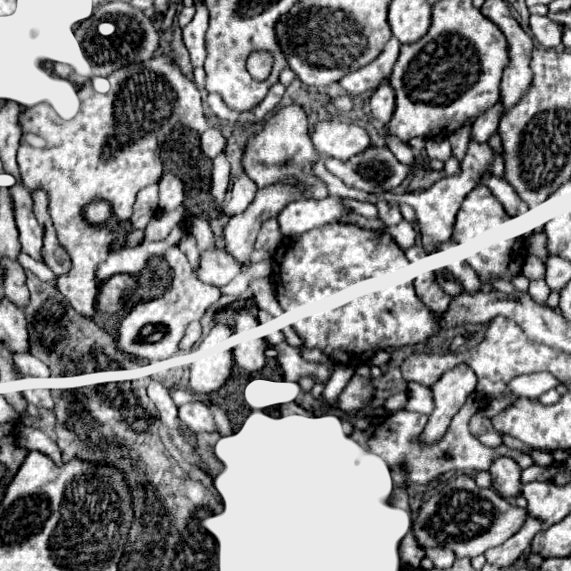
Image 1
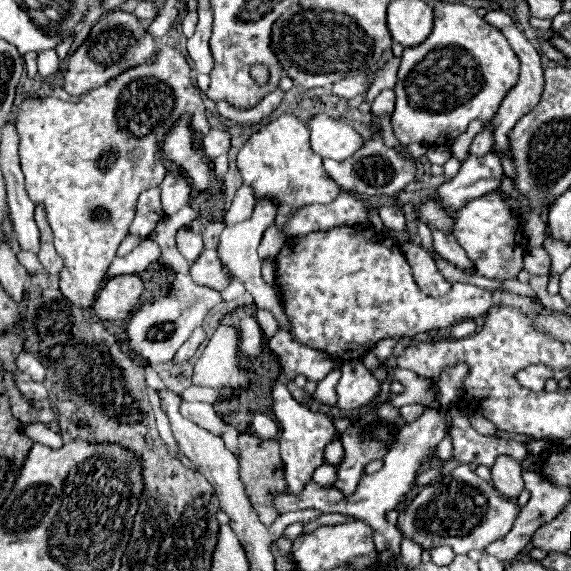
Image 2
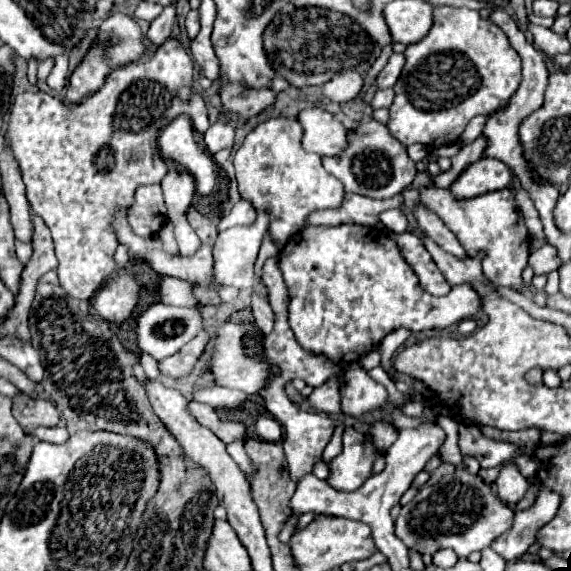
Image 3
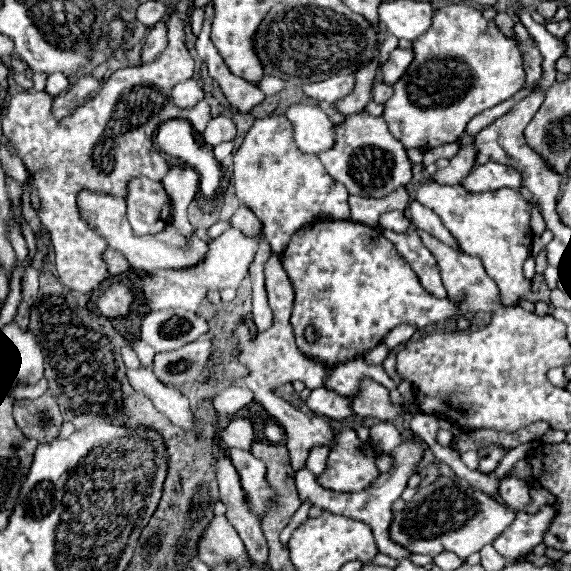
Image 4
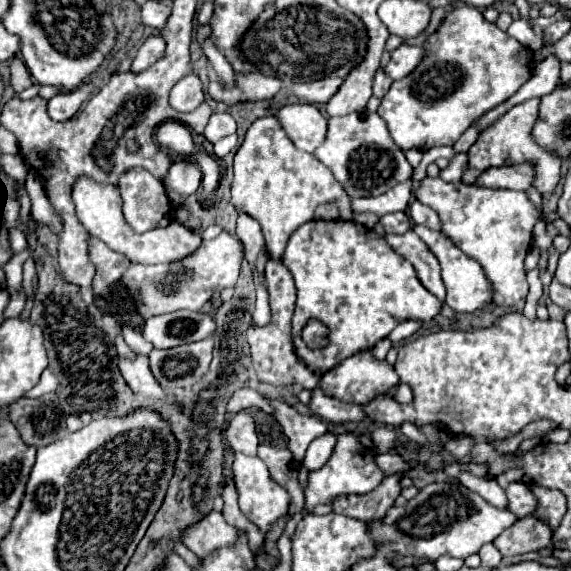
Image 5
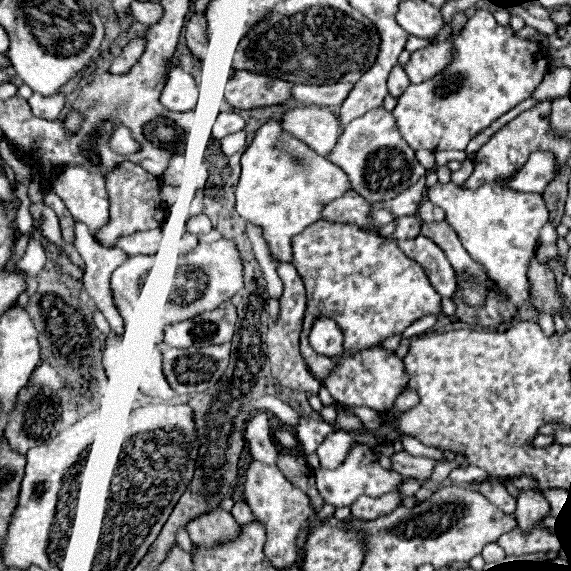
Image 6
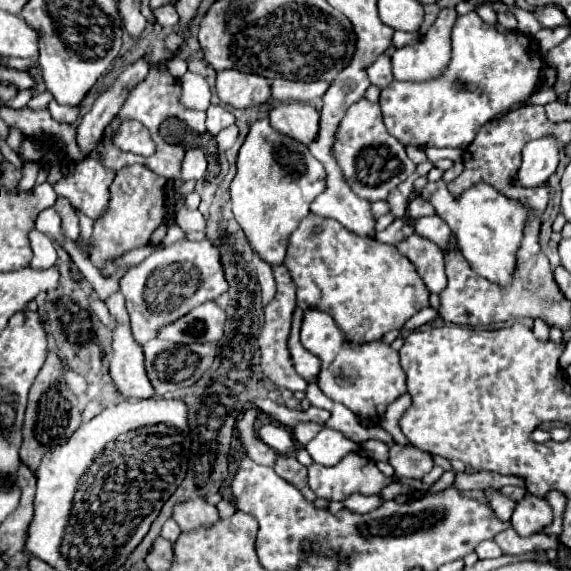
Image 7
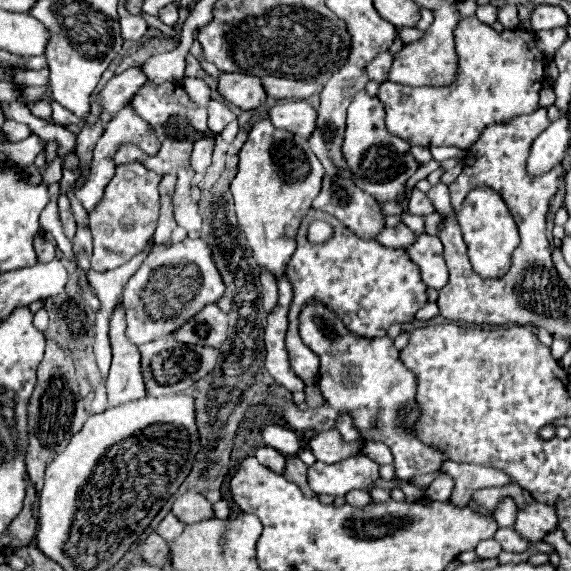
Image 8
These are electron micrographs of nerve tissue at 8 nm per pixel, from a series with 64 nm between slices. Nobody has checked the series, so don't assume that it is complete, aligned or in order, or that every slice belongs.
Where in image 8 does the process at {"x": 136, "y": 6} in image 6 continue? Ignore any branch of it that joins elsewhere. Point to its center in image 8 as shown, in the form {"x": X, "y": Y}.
{"x": 169, "y": 16}

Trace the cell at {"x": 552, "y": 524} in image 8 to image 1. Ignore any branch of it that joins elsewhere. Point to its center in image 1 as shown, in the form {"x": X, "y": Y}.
{"x": 506, "y": 474}

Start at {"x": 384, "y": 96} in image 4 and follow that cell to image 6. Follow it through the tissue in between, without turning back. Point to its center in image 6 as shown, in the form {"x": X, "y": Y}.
{"x": 398, "y": 82}

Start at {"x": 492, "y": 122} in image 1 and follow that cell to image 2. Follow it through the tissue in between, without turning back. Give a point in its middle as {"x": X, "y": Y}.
{"x": 484, "y": 143}

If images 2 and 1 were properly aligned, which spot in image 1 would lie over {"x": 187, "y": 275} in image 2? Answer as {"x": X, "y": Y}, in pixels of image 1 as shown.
{"x": 186, "y": 273}

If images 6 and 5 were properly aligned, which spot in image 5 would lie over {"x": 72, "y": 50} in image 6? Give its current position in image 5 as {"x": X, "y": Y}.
{"x": 92, "y": 54}

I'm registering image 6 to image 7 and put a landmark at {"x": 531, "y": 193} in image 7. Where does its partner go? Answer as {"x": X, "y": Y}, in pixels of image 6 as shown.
{"x": 538, "y": 194}

